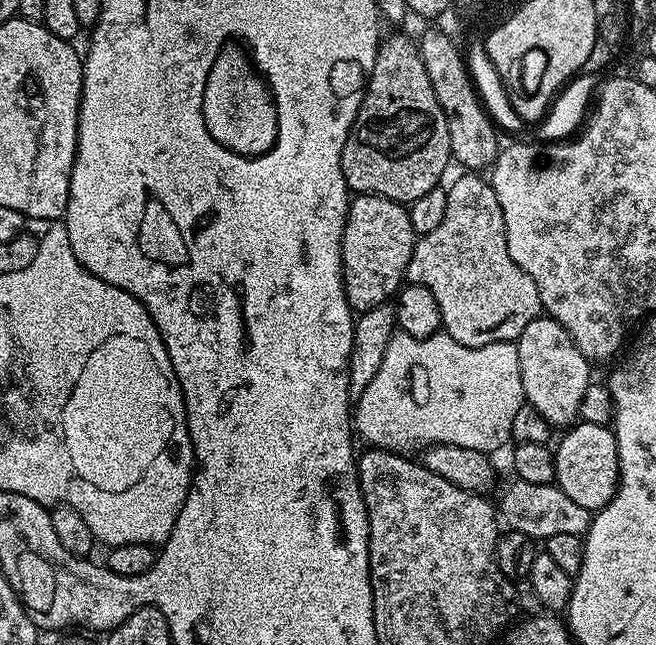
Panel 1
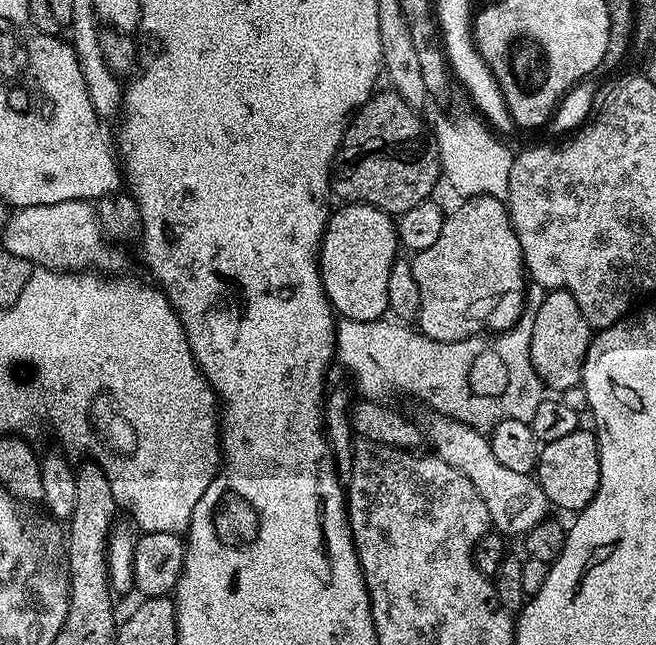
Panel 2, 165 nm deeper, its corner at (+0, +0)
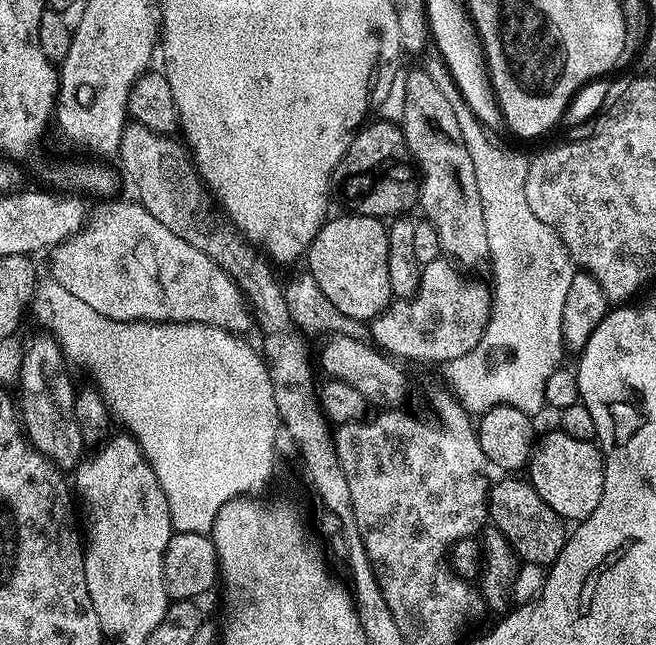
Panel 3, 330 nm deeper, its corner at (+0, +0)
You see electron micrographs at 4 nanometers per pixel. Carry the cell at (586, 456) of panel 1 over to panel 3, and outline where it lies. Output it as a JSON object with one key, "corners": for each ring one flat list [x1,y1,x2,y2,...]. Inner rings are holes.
{"corners":[[559,430,535,441,532,458,526,465,530,483,547,504,568,522,585,520,598,506,604,489,604,458,591,440,570,438]]}

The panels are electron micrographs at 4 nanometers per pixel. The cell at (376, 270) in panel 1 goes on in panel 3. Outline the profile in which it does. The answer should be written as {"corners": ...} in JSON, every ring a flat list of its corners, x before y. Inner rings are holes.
{"corners":[[333,215,321,224,306,253,306,271,314,276,319,289,342,314,371,322,393,299,388,269,388,231,379,216,343,215]]}

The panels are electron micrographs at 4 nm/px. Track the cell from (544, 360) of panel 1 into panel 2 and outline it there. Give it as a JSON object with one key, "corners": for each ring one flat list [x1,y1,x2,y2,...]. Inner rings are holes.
{"corners":[[565,288,549,291,540,303,535,305,532,316,530,358,534,370,540,375,540,380,545,386,549,389,556,388,557,393,562,393,581,383,584,359,593,335,593,329,589,328,578,302]]}

